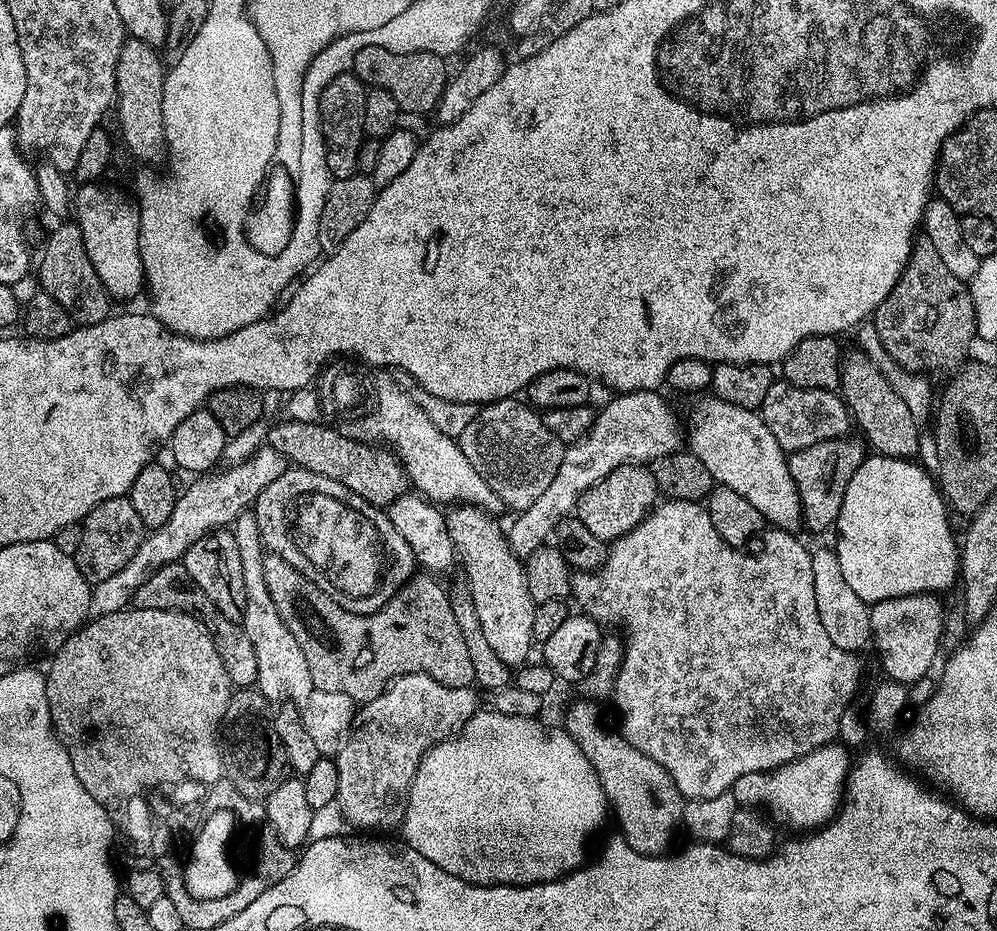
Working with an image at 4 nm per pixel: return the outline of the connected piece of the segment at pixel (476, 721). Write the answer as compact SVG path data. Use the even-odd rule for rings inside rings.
M480 710L470 718L470 722L466 722L466 726L458 735L434 745L422 758L418 774L404 804L403 843L418 850L422 858L430 858L430 862L446 870L446 874L454 874L454 878L462 878L468 884L541 884L558 880L581 867L586 860L584 851L588 848L588 839L591 838L592 831L599 826L600 819L604 816L604 808L606 812L604 791L586 754L582 754L576 737L568 735L563 727L547 728L546 725L539 724L540 722L536 718L514 718L491 710Z

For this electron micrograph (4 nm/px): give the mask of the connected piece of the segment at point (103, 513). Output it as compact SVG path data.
M127 496L110 498L94 506L94 510L90 510L90 514L82 521L82 543L75 554L83 578L93 585L110 578L110 574L118 574L118 570L122 570L122 566L134 558L145 535L142 518L138 518L138 510L134 510Z

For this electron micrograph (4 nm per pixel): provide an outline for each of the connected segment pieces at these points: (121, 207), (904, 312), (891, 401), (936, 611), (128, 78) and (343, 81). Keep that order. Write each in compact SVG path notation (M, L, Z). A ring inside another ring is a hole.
M104 183L80 184L75 189L74 220L87 239L89 249L94 250L95 259L102 262L105 281L120 280L121 298L132 300L146 288L140 257L140 209L133 201L131 204L118 189Z
M927 238L917 239L898 282L876 307L874 327L888 356L908 372L955 373L969 359L968 343L976 336L976 315L969 285L954 278Z
M853 350L841 355L839 391L848 405L855 427L864 431L863 439L873 453L903 460L911 460L919 453L920 428L910 414L910 406L898 398L894 386L890 386L879 366L865 352Z
M921 594L883 600L871 605L871 643L874 648L876 644L880 664L884 667L883 675L889 681L907 686L920 684L923 676L931 670L932 663L940 652L940 639L944 636L944 608L940 605L940 600L941 597L936 594Z
M133 38L125 39L116 67L116 99L114 116L120 123L124 144L140 160L156 160L165 155L162 94L166 65L161 53L151 44Z
M349 70L338 74L322 90L320 95L320 129L324 135L324 149L328 173L333 180L350 178L358 172L358 150L366 139L364 123L366 122L366 94L368 88Z

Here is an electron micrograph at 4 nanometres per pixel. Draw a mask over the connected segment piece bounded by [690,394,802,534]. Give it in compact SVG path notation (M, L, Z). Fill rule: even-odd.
M711 394L701 395L696 402L692 408L692 428L690 424L690 451L710 470L713 481L742 494L772 528L799 533L800 495L788 473L788 456L778 446L774 434L770 434L770 426L766 426L759 411L734 406Z

